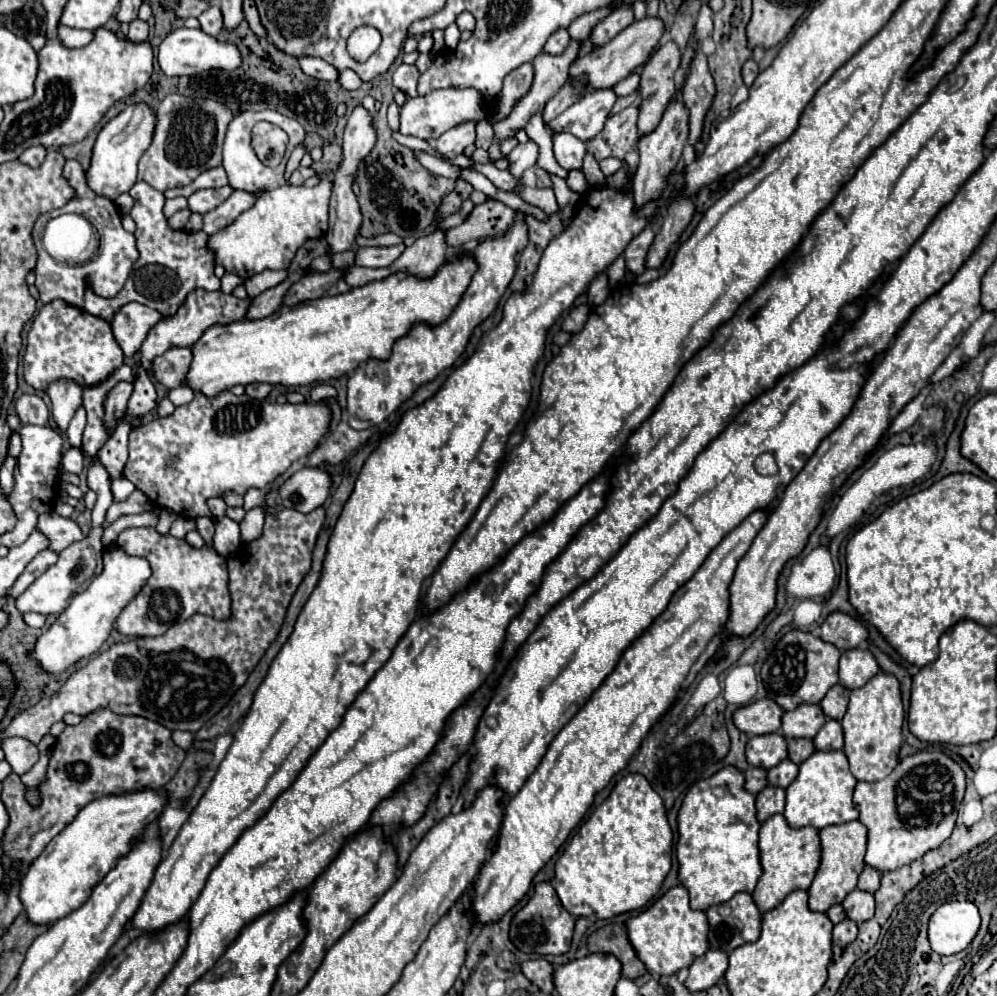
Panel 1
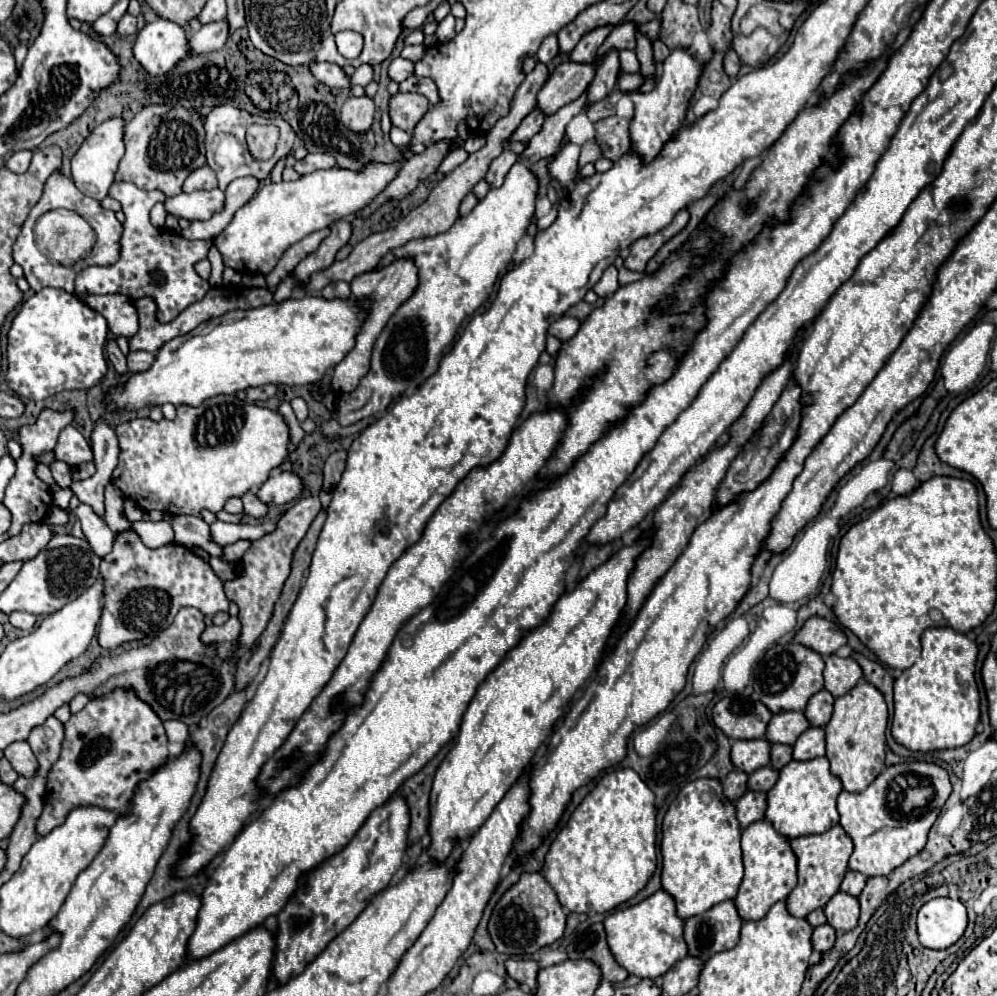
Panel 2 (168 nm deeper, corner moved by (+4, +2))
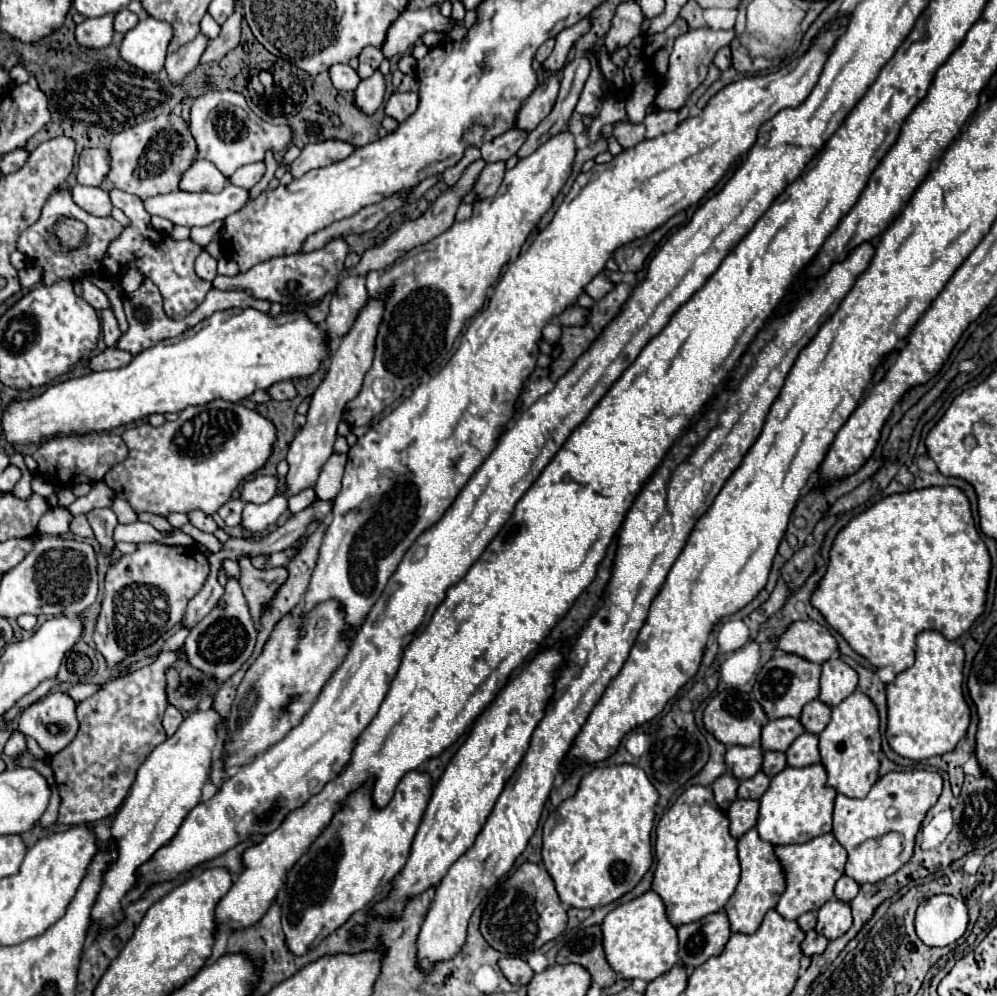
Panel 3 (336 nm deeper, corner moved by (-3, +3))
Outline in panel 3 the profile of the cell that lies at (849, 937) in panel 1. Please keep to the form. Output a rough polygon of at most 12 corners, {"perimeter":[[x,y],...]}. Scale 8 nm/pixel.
{"perimeter":[[816,930],[806,934],[802,950],[806,956],[822,954],[828,946],[828,938]]}

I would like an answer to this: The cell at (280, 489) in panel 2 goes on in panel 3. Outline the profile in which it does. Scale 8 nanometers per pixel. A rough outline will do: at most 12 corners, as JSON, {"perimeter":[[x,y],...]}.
{"perimeter":[[276,476],[244,482],[242,500],[264,504],[278,492]]}

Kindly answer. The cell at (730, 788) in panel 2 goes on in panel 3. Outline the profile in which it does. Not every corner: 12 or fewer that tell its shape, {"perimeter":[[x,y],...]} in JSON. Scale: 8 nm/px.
{"perimeter":[[732,774],[714,780],[712,790],[720,810],[738,798],[740,780]]}

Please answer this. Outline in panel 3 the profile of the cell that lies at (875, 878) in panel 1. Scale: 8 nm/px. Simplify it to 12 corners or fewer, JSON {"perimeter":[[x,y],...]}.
{"perimeter":[[842,876],[834,888],[834,896],[852,902],[860,884],[850,876]]}

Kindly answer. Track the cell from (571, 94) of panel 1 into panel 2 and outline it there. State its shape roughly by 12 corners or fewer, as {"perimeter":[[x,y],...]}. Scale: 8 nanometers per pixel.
{"perimeter":[[539,109],[521,121],[507,143],[525,143],[541,129],[545,115]]}

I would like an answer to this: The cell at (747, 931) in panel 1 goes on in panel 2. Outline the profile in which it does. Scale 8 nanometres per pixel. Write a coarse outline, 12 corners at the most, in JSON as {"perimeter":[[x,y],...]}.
{"perimeter":[[723,901],[683,925],[687,953],[707,961],[737,945],[743,921]]}

